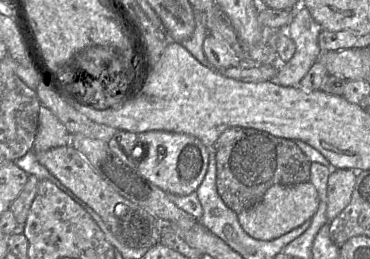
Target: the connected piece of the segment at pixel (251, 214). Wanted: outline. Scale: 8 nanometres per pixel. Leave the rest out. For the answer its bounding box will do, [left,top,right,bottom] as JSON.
[237,181,318,241]

